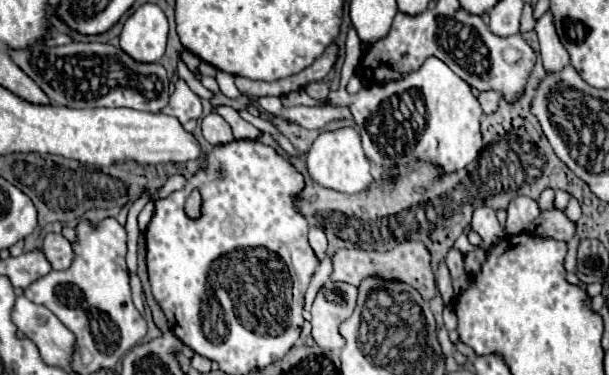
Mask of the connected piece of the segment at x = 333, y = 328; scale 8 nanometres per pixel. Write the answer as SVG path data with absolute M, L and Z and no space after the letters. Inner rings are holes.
M326 281L326 285L318 291L316 301L312 305L312 337L316 345L324 349L342 349L344 347L344 337L340 335L340 325L354 313L358 299L358 289L348 283L336 283L336 281Z

